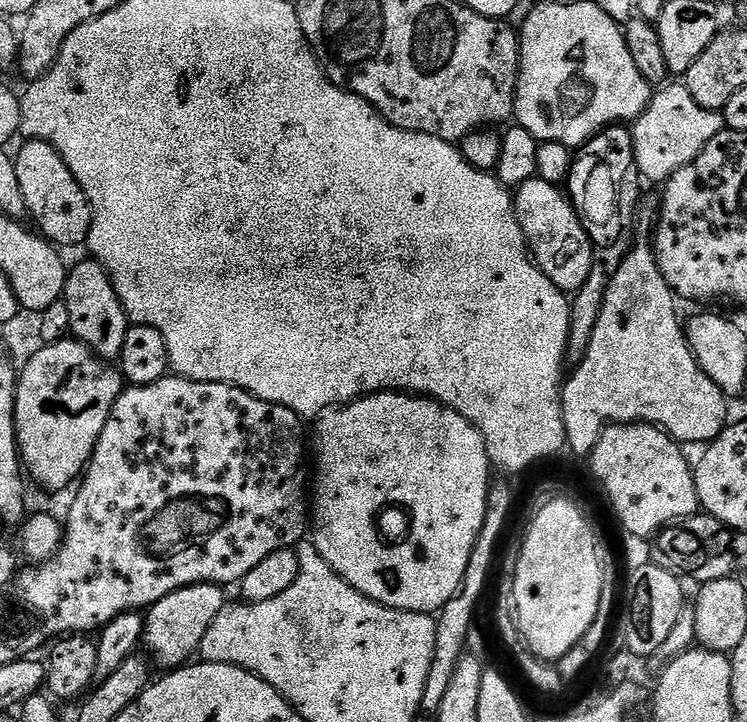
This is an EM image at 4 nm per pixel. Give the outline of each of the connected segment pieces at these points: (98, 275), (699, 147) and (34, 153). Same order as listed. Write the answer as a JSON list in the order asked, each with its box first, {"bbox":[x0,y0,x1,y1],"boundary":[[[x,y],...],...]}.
[{"bbox":[62,258,130,361],"boundary":[[[85,258],[81,264],[73,263],[68,270],[62,299],[66,310],[70,310],[71,335],[101,360],[119,361],[122,342],[126,342],[130,321],[104,267],[91,258]]]},{"bbox":[630,82,725,182],"boundary":[[[668,82],[653,91],[646,110],[636,117],[630,131],[641,177],[645,181],[663,182],[682,170],[682,166],[694,162],[694,158],[706,150],[706,142],[725,131],[725,126],[720,112],[711,112],[694,102],[694,94],[690,94],[687,83]]]},{"bbox":[14,140,92,250],"boundary":[[[28,140],[21,146],[20,153],[15,153],[14,159],[18,186],[22,186],[22,198],[26,198],[27,215],[36,219],[35,227],[40,235],[64,250],[75,244],[83,245],[92,225],[92,208],[58,150],[41,140]]]}]

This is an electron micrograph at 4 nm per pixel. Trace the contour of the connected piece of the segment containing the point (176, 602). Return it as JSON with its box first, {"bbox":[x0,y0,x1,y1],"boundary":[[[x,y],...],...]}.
{"bbox":[144,584,226,670],"boundary":[[[191,584],[185,588],[174,590],[166,594],[144,616],[144,639],[152,651],[151,659],[164,667],[164,670],[175,670],[187,665],[200,651],[202,638],[206,638],[206,630],[214,618],[218,618],[224,609],[226,597],[225,589],[218,584]]]}

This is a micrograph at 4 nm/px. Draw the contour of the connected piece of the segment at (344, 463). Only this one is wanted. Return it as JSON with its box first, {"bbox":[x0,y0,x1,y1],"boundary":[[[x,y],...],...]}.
{"bbox":[310,392,494,613],"boundary":[[[374,392],[370,396],[361,396],[359,400],[343,406],[337,406],[321,415],[316,424],[316,481],[310,484],[310,539],[339,576],[354,590],[364,596],[384,604],[388,608],[397,608],[403,612],[439,613],[440,609],[460,591],[466,566],[474,554],[474,546],[480,537],[482,526],[488,513],[488,479],[494,476],[494,469],[488,459],[482,434],[462,414],[458,414],[437,400],[427,399],[419,394],[403,392]]]}

